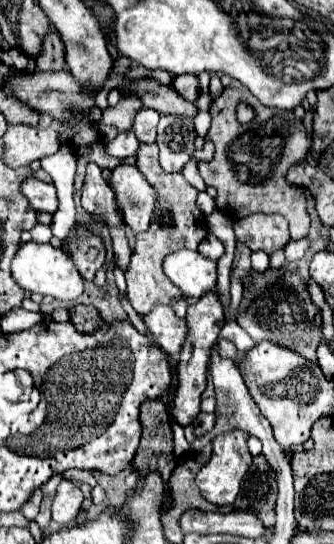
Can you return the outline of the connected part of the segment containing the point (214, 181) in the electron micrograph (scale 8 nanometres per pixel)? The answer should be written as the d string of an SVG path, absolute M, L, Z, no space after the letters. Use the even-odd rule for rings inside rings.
M229 86L217 96L211 104L211 128L207 140L215 144L215 158L211 162L199 162L199 172L207 186L217 188L217 208L229 218L239 220L247 214L263 212L263 214L281 214L289 222L291 240L301 240L309 232L309 214L307 200L301 188L289 184L285 180L289 168L293 164L305 162L307 152L311 148L311 140L307 138L305 126L295 120L293 112L283 112L281 116L289 118L289 128L263 128L267 120L275 116L271 108L265 108L257 102L257 98L247 92L245 86ZM239 102L249 104L255 110L255 128L243 128L235 116L235 108Z

